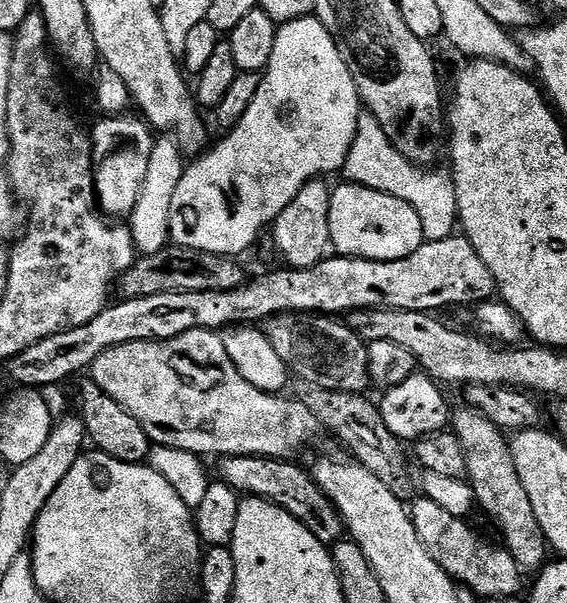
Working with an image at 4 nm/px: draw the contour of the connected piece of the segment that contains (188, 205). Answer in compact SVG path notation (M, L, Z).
M314 17L294 19L291 23L282 24L277 33L277 45L273 47L273 57L269 61L267 70L262 72L262 76L263 83L257 89L257 97L253 97L253 105L249 105L245 117L241 117L237 126L230 128L224 134L227 136L215 148L212 146L206 153L200 154L192 162L196 162L192 167L191 164L184 166L181 182L177 185L177 190L173 192L173 206L169 209L169 229L171 230L171 243L174 246L201 249L205 253L217 253L218 255L242 256L242 251L249 250L258 241L263 227L270 228L274 224L275 218L283 212L285 205L289 205L293 201L293 197L297 197L297 193L301 193L301 189L310 179L327 177L330 171L342 172L344 170L349 157L349 149L353 145L357 133L361 100L357 85L347 68L347 63L341 57L335 44L335 38L327 32L325 25L321 25L319 20Z

